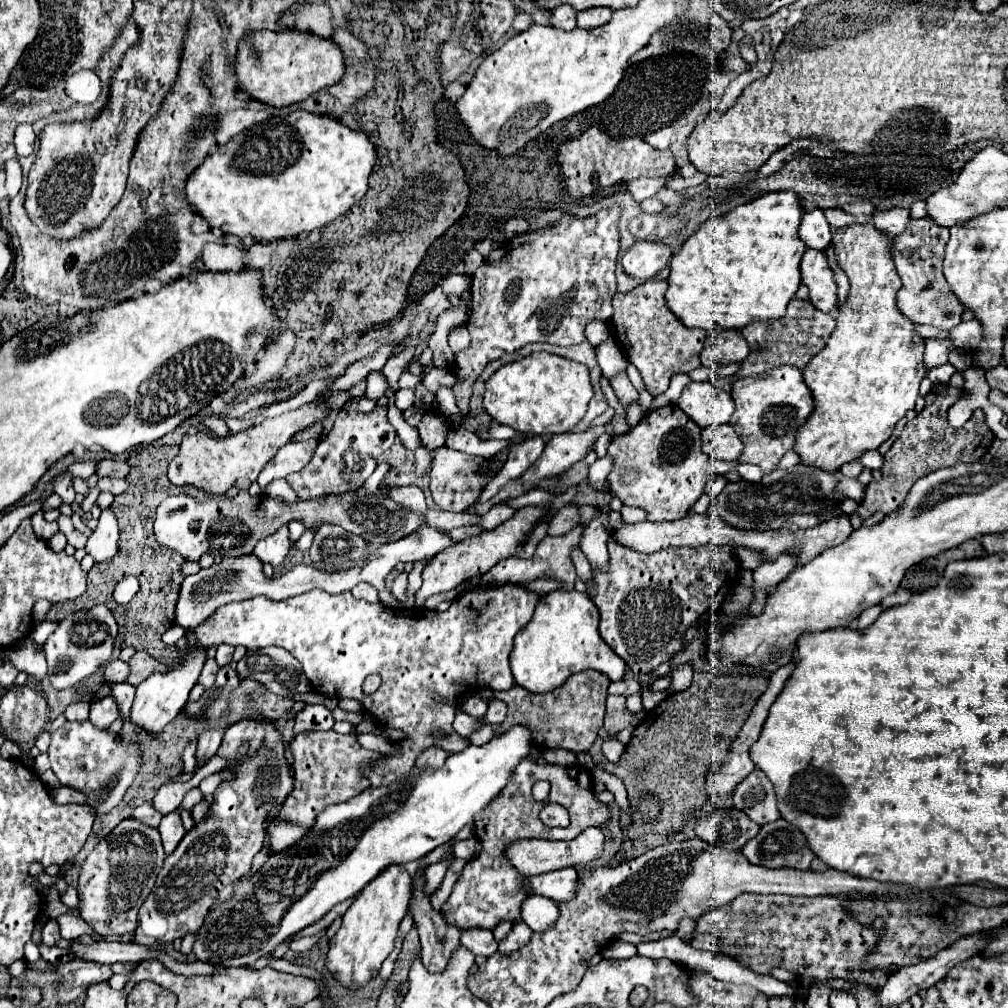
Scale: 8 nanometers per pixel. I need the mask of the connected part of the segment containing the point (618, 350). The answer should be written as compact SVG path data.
M613 339L595 347L595 359L601 365L601 371L607 379L611 379L619 371L625 371L625 365L627 365L625 349Z

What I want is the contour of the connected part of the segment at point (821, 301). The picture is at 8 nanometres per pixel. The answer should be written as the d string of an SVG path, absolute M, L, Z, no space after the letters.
M807 249L801 259L801 281L809 287L809 301L815 309L829 313L837 305L837 285L823 251Z

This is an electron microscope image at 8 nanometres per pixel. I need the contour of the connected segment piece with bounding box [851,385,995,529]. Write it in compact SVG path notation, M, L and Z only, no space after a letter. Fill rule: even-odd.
M935 385L929 391L925 409L921 413L917 413L917 417L913 421L907 421L901 435L895 439L891 449L885 453L885 463L881 469L883 479L877 483L871 483L865 489L863 503L851 515L855 529L859 529L861 521L865 517L873 515L875 511L891 513L893 509L897 509L917 479L921 479L941 467L951 467L957 463L977 463L989 451L995 435L987 427L985 415L981 409L973 411L971 419L961 429L955 429L947 423L947 411L961 397L961 393L963 393L961 389L955 389L951 385ZM937 437L941 437L941 441Z

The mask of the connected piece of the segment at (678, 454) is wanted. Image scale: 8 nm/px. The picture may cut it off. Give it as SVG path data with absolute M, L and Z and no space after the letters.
M677 405L661 407L643 417L629 435L611 441L607 455L613 459L613 469L607 475L611 495L619 497L627 507L643 509L647 521L677 521L685 517L713 477L709 473L711 457L705 457L701 449L701 427Z

